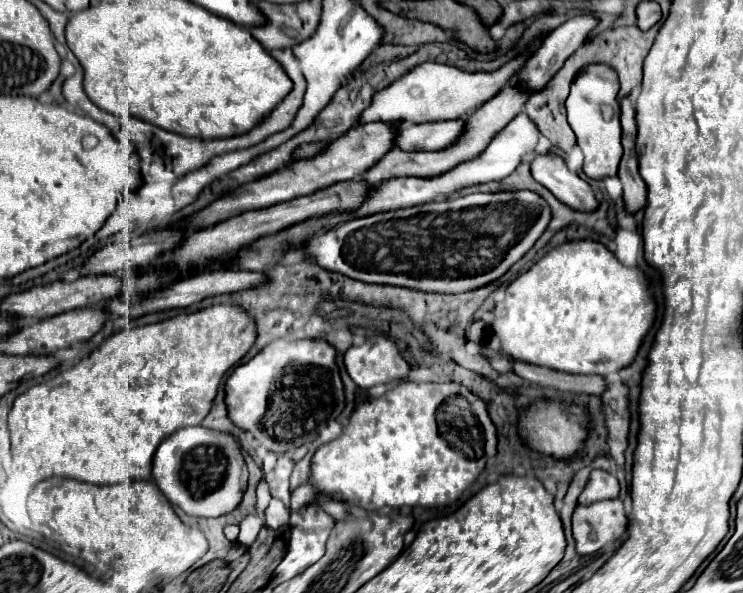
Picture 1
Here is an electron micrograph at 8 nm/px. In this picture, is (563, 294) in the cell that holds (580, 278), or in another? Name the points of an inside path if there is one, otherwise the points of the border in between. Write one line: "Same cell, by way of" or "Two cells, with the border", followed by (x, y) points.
Same cell, by way of (567, 292)

